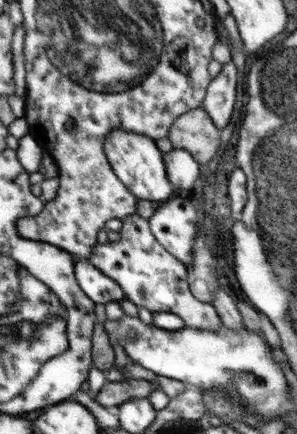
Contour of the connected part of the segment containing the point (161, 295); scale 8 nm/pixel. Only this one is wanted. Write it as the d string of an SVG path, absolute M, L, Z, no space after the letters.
M133 213L122 219L123 226L118 241L97 244L88 261L106 277L116 281L124 297L138 308L148 311L169 312L178 315L186 327L197 330L217 330L222 325L213 305L198 301L190 292L187 280L187 267L176 259L151 232L149 221L140 214Z

